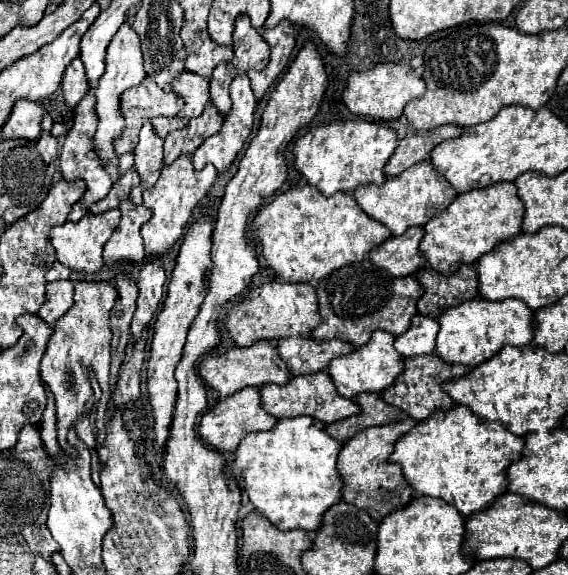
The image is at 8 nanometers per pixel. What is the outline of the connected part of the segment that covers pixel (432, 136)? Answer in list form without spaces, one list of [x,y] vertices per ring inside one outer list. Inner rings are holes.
[[[443,125],[437,129],[431,129],[429,133],[413,133],[399,141],[397,148],[385,167],[387,177],[395,177],[403,173],[405,169],[413,167],[419,161],[425,161],[431,157],[431,151],[447,141],[447,139],[457,139],[463,133],[459,125]]]

